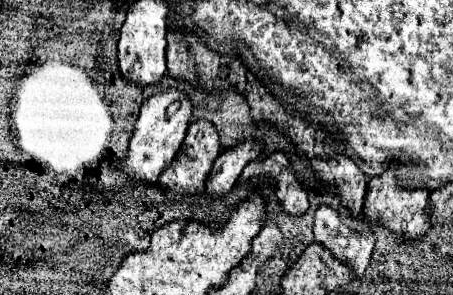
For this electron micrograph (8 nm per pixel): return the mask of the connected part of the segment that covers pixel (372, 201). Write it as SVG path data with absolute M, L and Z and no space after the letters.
M391 163L389 169L381 177L373 177L369 181L365 203L363 203L365 219L371 225L379 223L385 231L403 237L403 241L423 239L429 231L429 223L425 221L425 205L429 201L429 191L427 189L415 189L415 191L401 189L395 181L395 171L397 171L397 163Z

